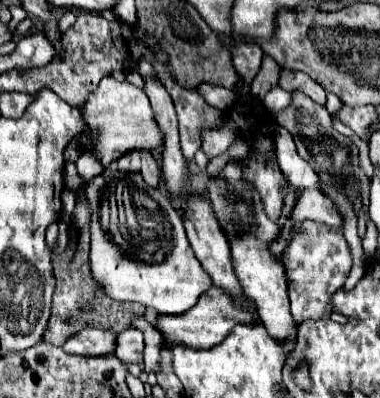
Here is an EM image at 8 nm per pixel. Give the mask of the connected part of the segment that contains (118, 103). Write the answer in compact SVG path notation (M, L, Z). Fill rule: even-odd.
M103 77L97 91L91 93L81 107L81 113L85 119L85 133L89 129L99 133L99 143L95 147L87 147L85 151L97 155L105 167L125 155L125 151L157 151L163 147L163 135L145 91L131 85L129 81L119 83L113 77Z

